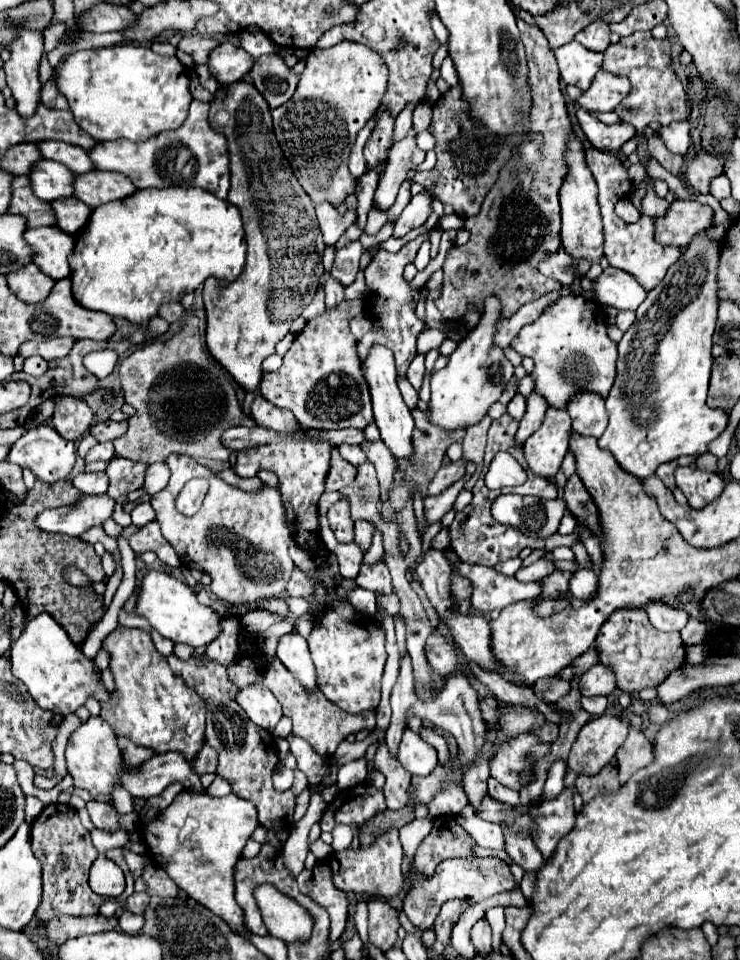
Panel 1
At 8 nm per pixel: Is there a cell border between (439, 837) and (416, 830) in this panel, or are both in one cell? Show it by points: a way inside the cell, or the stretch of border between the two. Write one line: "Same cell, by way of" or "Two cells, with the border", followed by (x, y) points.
Two cells, with the border (413, 871), (413, 862), (417, 847), (419, 847), (421, 841), (431, 832), (434, 818)

